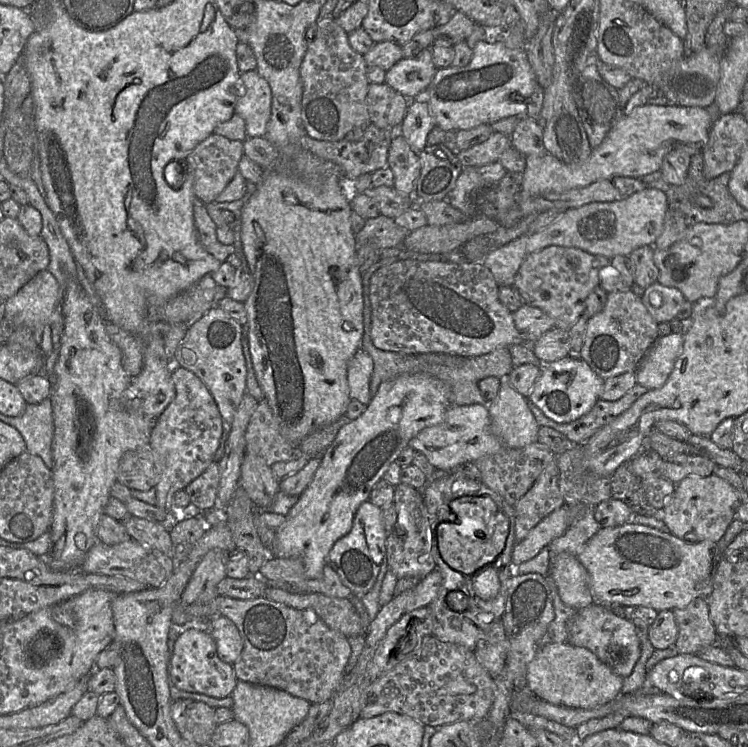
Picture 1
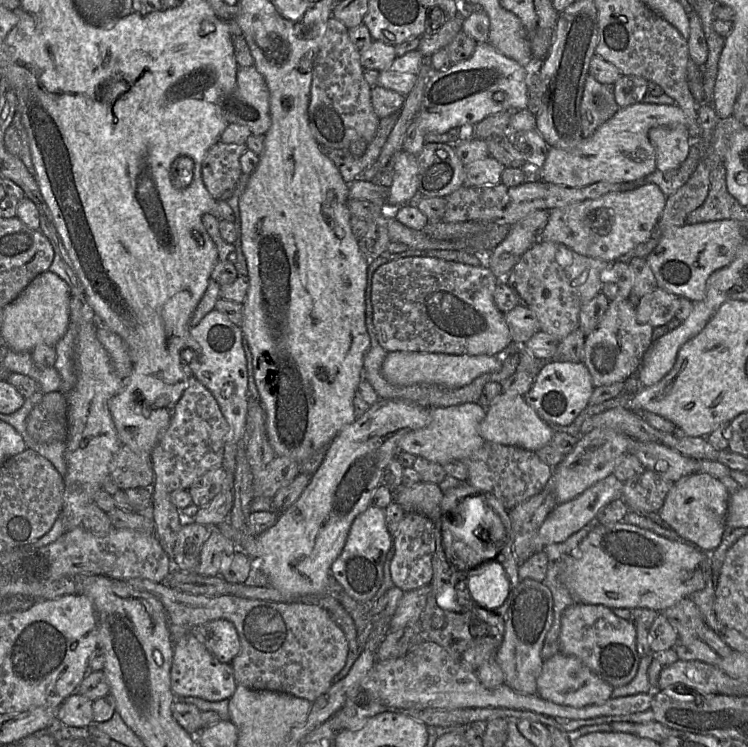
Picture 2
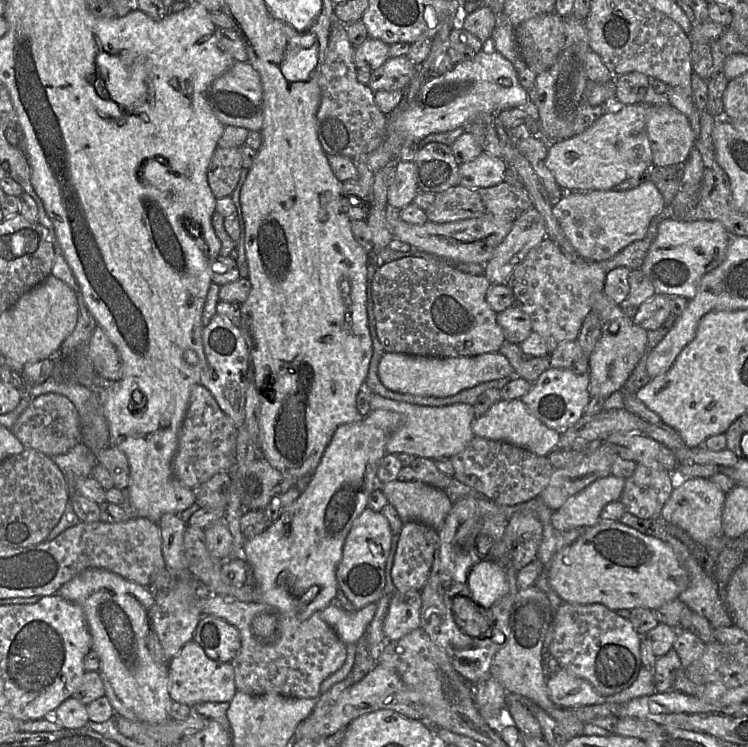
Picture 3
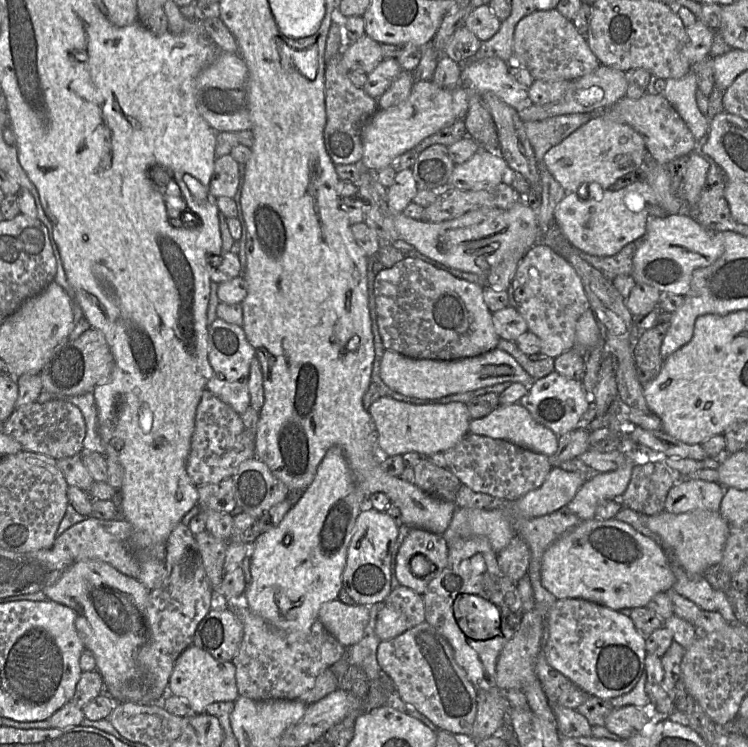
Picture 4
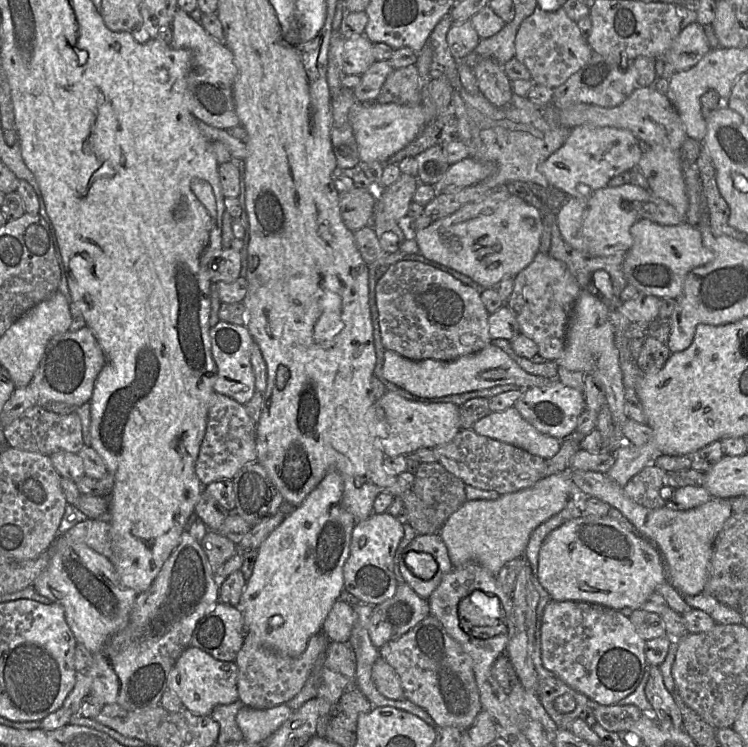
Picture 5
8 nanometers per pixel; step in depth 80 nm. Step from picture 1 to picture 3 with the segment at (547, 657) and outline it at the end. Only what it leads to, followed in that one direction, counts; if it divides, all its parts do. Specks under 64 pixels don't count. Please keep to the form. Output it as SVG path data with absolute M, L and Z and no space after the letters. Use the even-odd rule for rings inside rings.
M563 668L547 677L546 686L552 702L565 709L594 705L603 699L589 682Z

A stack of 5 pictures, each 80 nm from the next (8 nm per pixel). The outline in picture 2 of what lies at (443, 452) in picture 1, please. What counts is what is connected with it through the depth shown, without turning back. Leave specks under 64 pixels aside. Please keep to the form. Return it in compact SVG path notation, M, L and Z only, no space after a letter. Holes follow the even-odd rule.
M478 402L431 408L429 424L404 434L398 442L398 450L422 456L440 465L453 460L464 460L486 442L479 432L479 425L486 415L486 409Z

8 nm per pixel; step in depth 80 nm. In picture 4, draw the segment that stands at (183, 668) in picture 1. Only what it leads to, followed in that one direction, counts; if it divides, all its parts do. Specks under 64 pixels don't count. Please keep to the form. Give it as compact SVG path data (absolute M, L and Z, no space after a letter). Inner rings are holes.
M191 644L175 660L169 677L168 692L184 700L190 713L204 714L208 705L233 701L239 697L236 668L231 661L219 661L205 650Z

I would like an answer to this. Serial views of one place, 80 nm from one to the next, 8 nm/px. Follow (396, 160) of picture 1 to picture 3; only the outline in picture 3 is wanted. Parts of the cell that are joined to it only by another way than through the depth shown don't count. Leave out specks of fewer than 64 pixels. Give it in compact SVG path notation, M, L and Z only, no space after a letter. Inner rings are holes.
M398 162L395 180L388 188L388 204L396 209L401 209L413 203L417 193L418 184L415 162Z

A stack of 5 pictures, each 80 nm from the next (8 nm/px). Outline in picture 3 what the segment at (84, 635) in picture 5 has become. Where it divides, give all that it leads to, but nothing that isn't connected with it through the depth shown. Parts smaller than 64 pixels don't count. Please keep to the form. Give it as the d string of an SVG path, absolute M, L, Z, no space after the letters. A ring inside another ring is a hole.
M85 569L57 592L80 605L92 637L92 649L100 659L99 672L105 695L115 715L132 721L161 724L167 721L172 699L168 690L169 662L154 631L152 589L104 569Z

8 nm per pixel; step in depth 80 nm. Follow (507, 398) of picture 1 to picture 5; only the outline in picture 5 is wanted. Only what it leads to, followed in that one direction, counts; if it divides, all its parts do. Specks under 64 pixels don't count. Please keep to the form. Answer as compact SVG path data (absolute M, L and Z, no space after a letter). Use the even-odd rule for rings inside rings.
M514 406L503 411L491 412L478 420L472 430L479 435L526 450L545 460L555 456L561 444L557 438L536 429Z

